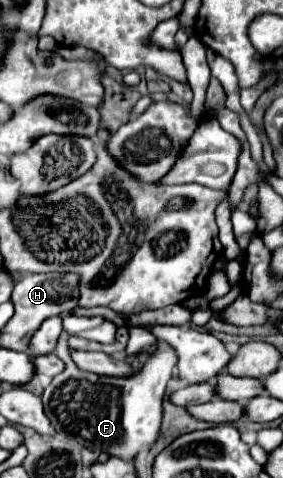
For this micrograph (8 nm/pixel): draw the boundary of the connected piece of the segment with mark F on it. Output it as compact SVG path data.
M156 343L148 350L148 361L136 369L130 377L102 377L94 373L86 373L74 367L68 355L60 353L60 359L66 363L64 371L52 379L52 383L42 393L44 413L52 421L54 429L58 433L68 433L74 437L76 443L80 443L86 449L92 449L96 453L106 451L108 455L132 459L142 447L152 447L158 431L160 431L160 419L162 419L162 399L164 399L164 387L172 377L172 369L176 365L176 351L170 345Z

